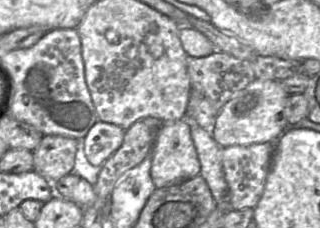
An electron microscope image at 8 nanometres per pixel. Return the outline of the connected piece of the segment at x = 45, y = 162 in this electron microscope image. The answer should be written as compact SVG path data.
M60 135L43 136L32 151L34 171L50 182L70 174L75 163L77 140Z

